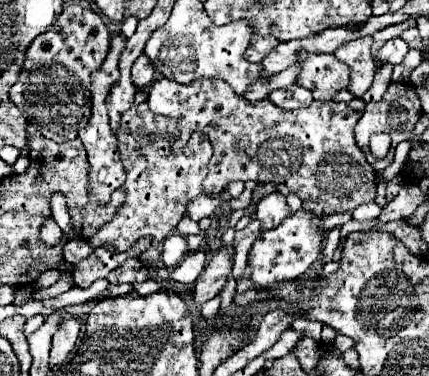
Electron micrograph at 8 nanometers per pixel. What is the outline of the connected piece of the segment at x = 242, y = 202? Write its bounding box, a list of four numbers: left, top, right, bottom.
[229,181,257,209]

